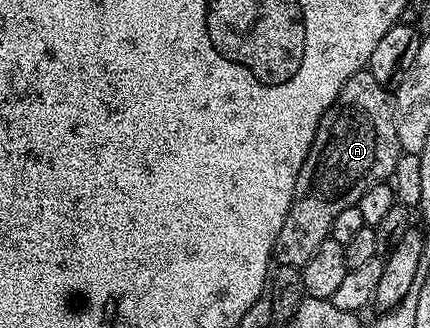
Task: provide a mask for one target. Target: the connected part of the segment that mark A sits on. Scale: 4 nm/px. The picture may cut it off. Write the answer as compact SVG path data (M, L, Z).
M369 69L353 73L353 77L345 81L341 93L337 93L337 101L333 101L333 105L329 105L329 109L321 117L319 128L313 137L313 145L301 165L299 176L295 179L293 201L289 205L285 225L281 225L281 233L277 233L274 262L278 265L293 265L300 269L304 267L309 257L317 253L321 241L329 238L337 213L341 213L341 209L356 206L359 198L371 188L373 181L390 180L394 176L400 154L392 92L383 87Z

